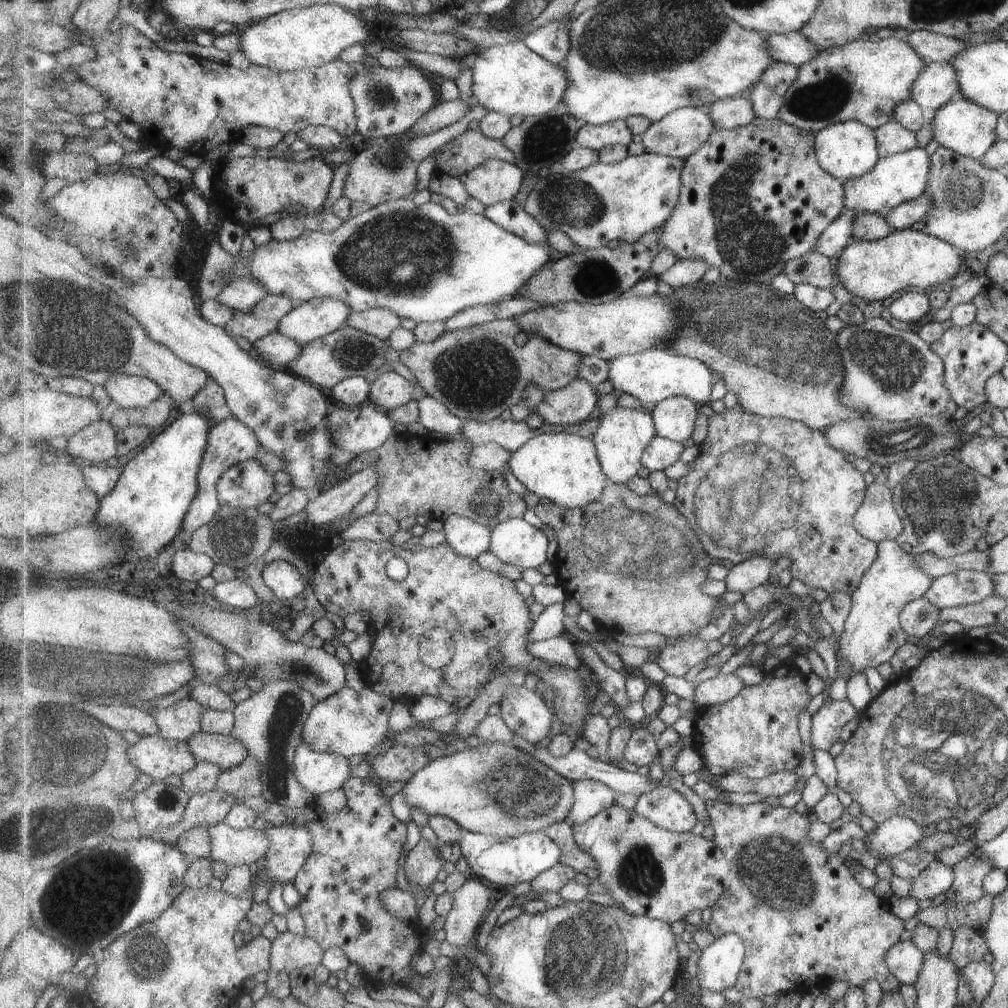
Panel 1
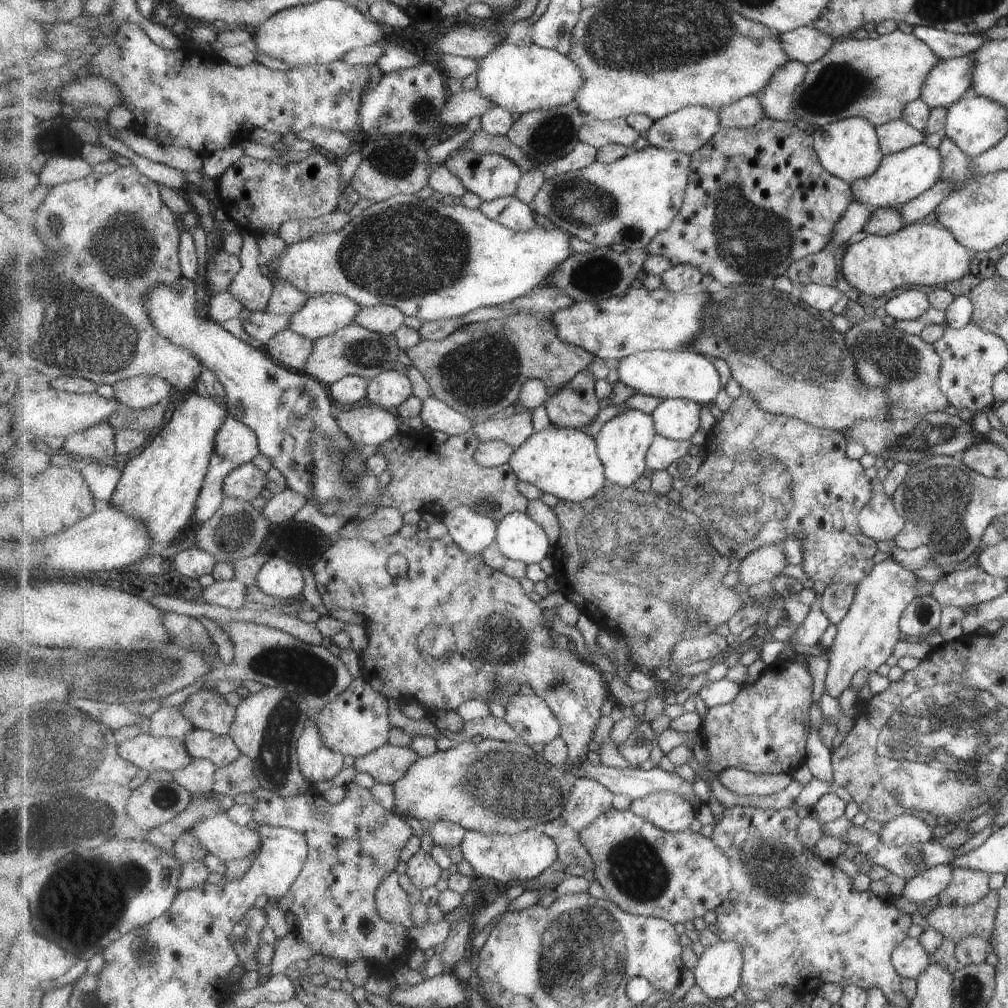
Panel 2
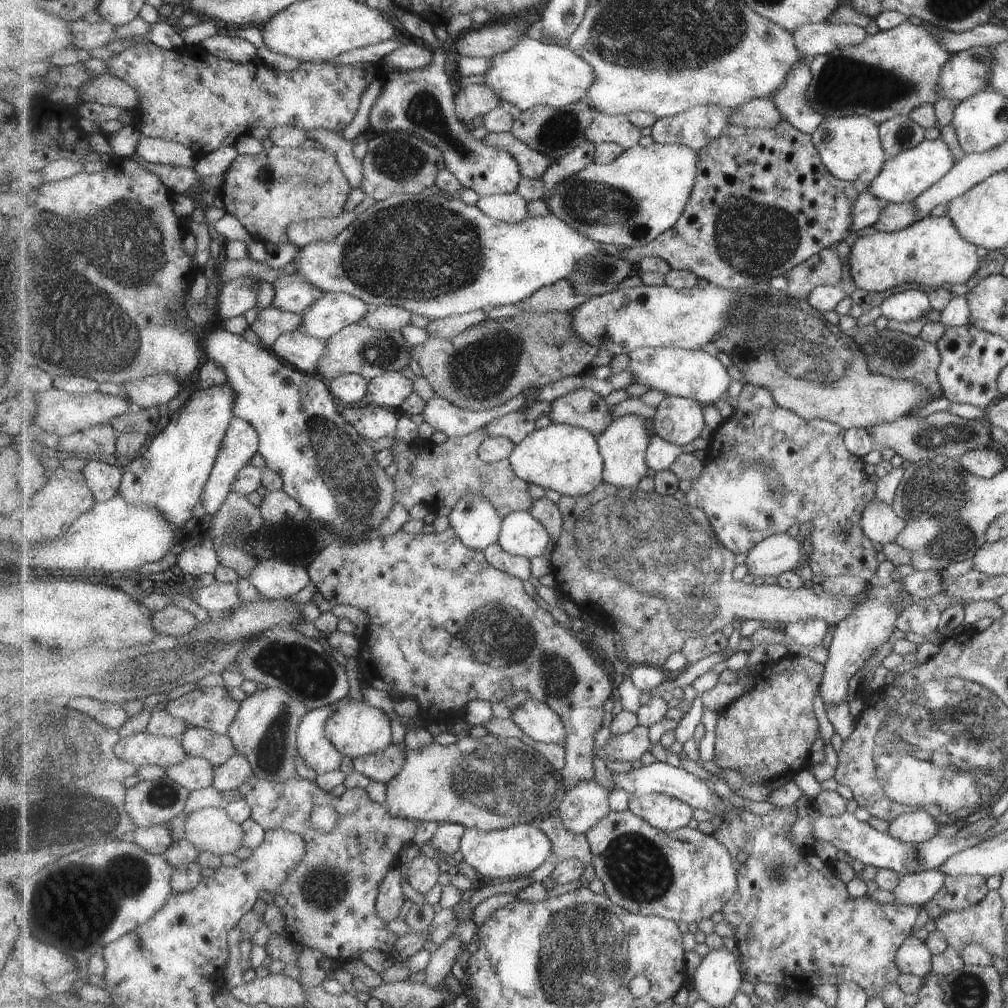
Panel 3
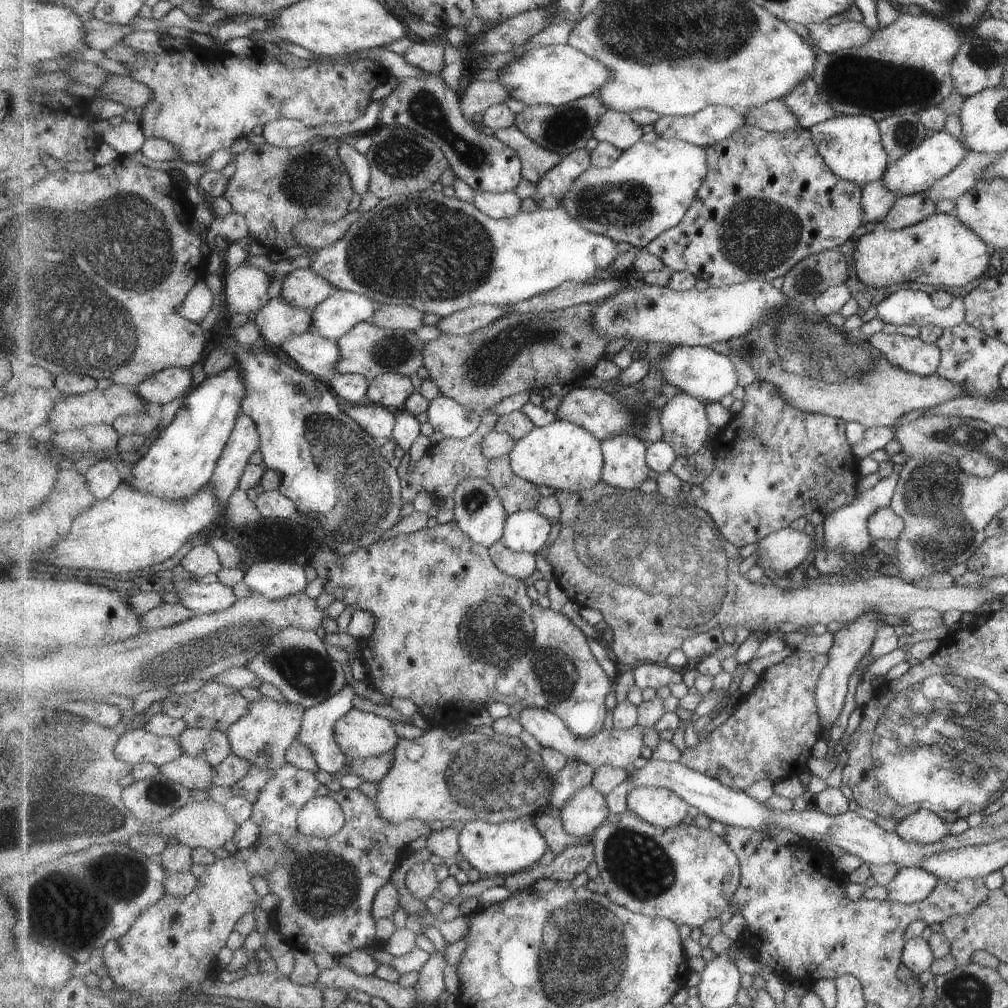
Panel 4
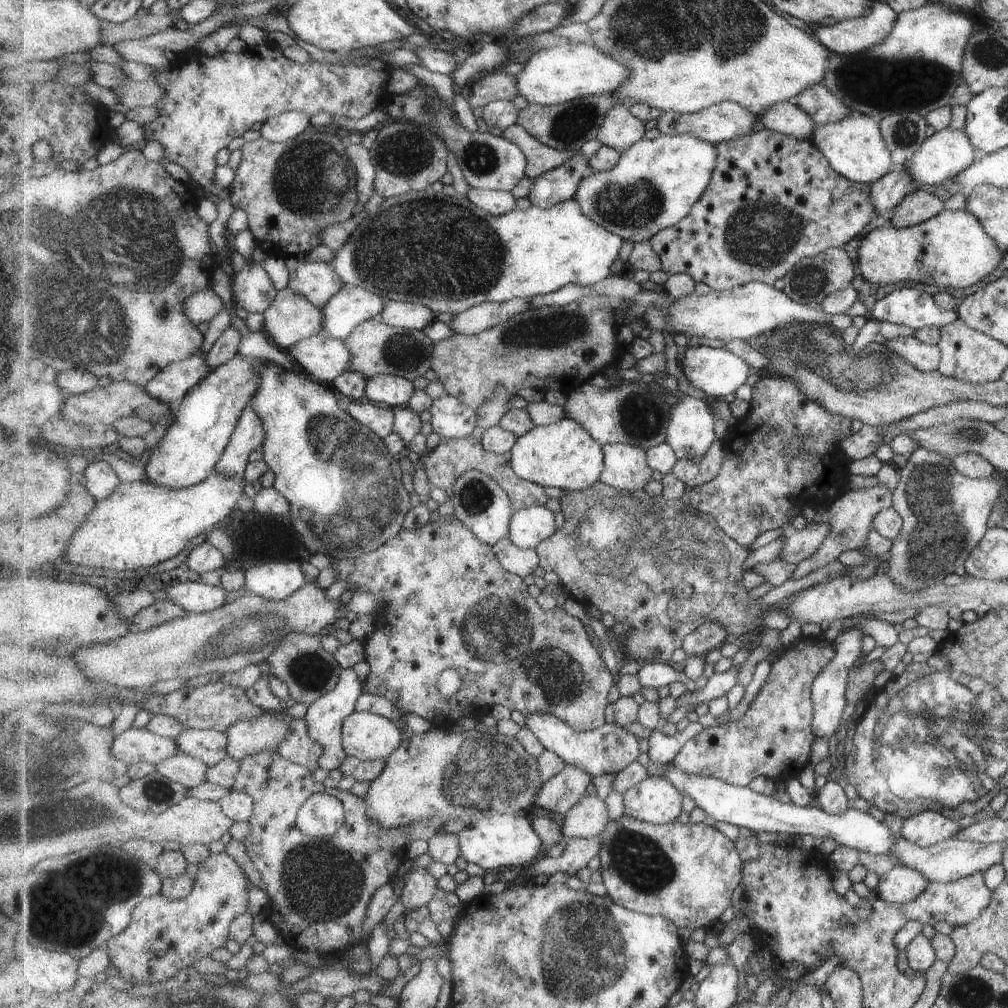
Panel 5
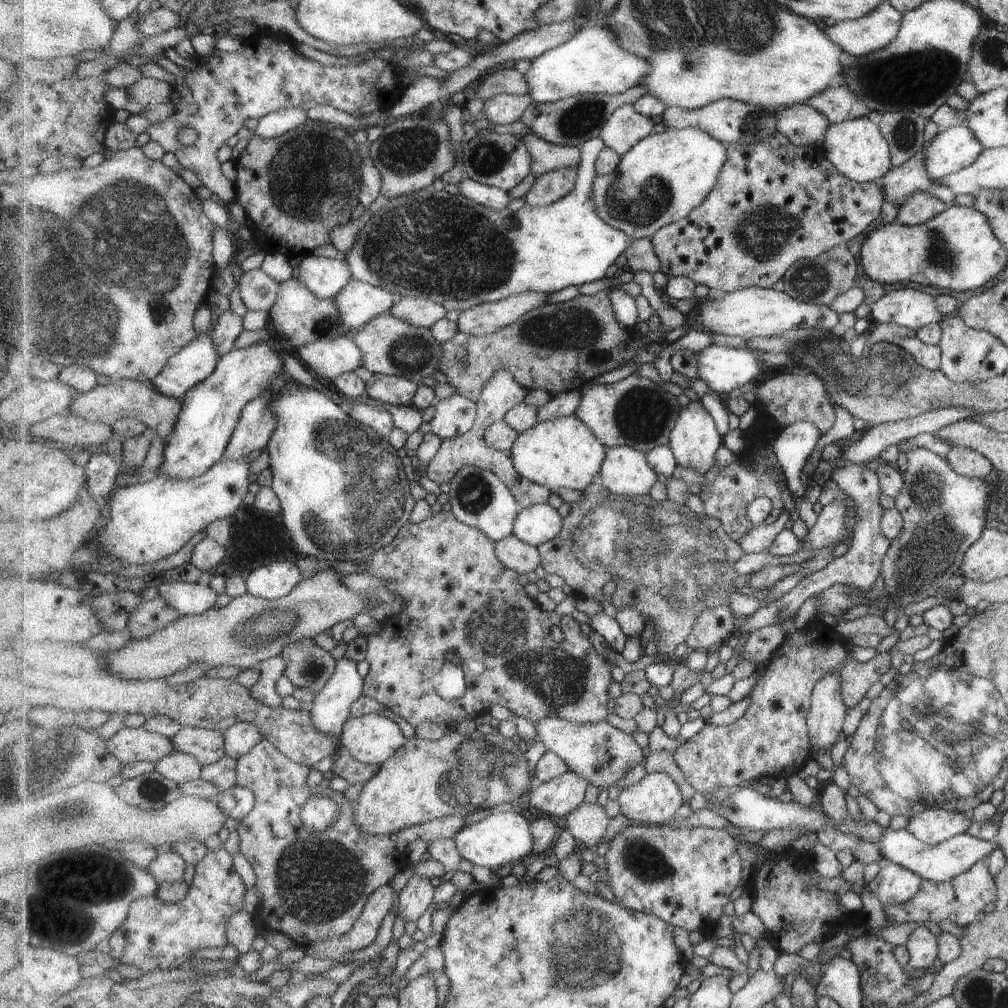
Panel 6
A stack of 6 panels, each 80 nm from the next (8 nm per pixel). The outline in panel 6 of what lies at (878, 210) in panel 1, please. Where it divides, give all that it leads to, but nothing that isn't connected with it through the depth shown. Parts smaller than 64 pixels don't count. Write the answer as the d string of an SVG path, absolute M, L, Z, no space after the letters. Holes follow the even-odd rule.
M964 122L939 131L922 146L923 168L930 181L969 166L984 148Z

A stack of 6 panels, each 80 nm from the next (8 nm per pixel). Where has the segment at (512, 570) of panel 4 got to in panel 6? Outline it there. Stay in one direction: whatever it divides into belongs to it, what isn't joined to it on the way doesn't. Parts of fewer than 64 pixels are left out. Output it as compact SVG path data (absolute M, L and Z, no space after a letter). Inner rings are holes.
M514 534L496 543L496 551L501 562L519 574L529 574L542 564L538 547L524 543Z

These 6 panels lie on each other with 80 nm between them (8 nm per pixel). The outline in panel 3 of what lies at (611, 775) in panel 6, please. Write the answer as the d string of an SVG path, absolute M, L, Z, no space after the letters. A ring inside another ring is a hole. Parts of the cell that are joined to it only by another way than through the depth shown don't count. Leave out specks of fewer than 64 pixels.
M534 696L512 711L511 717L535 742L566 744L567 732L562 718L546 702L539 702ZM637 725L631 732L620 736L610 736L606 744L595 755L602 759L637 762L641 760L651 748L649 728L645 725Z

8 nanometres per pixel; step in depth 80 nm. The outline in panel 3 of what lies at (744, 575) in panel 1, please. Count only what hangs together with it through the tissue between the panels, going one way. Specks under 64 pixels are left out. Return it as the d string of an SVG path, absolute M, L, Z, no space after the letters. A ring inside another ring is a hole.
M777 533L762 540L746 556L747 572L754 578L779 576L793 570L801 560L801 544L787 533Z

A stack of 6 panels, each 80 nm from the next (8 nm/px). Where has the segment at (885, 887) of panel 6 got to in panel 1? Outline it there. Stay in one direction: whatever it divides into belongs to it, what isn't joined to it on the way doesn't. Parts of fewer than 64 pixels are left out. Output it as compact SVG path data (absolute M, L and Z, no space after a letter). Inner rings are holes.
M933 860L912 880L908 896L915 899L932 899L937 894L946 892L953 880L953 868Z

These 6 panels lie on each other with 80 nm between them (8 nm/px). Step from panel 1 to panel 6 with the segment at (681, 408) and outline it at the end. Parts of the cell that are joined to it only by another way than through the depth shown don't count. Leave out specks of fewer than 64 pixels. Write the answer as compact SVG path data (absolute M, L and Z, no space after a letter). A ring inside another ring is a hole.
M691 397L690 402L682 409L679 420L670 436L670 447L682 467L695 468L702 473L709 472L715 464L715 454L724 444L723 435L719 434L715 418L707 412L697 398Z

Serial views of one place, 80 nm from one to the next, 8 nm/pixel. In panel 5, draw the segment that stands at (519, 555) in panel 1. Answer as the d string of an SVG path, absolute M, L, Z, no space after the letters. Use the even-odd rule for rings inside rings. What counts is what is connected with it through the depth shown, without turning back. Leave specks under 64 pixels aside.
M544 505L527 507L511 518L510 538L520 548L536 550L541 542L547 541L556 532L555 513Z

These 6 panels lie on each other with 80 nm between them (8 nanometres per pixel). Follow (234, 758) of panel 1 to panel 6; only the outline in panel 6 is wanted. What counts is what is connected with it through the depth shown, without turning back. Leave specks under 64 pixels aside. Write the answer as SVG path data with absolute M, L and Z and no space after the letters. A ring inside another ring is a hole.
M183 727L173 742L175 751L193 755L203 765L213 765L226 755L226 736L220 730Z

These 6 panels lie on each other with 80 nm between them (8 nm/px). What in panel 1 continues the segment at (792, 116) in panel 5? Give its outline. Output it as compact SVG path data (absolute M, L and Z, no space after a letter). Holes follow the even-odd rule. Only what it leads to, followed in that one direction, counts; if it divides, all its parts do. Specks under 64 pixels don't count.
M739 95L719 99L715 104L709 105L706 110L714 120L714 128L719 130L744 127L757 118L754 104Z

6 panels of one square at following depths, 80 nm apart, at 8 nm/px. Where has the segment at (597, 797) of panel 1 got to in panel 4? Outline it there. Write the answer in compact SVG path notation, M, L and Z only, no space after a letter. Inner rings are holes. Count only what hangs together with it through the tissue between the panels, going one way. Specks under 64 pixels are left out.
M593 784L583 786L560 812L565 832L571 836L589 838L594 836L611 814L607 798Z

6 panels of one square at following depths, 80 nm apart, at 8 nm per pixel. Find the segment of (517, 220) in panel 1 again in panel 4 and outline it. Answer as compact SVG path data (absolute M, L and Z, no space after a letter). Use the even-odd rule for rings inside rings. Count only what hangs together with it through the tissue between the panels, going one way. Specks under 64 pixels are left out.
M477 191L474 199L474 204L479 210L495 219L517 216L522 212L521 202L522 199L514 191L503 193Z

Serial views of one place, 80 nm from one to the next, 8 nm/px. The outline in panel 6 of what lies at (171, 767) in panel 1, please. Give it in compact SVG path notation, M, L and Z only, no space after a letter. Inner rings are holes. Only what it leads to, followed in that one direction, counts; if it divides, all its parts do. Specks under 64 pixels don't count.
M144 726L123 727L107 742L111 754L114 754L124 764L139 762L139 760L147 760L157 764L163 757L175 752L172 739L151 732Z

